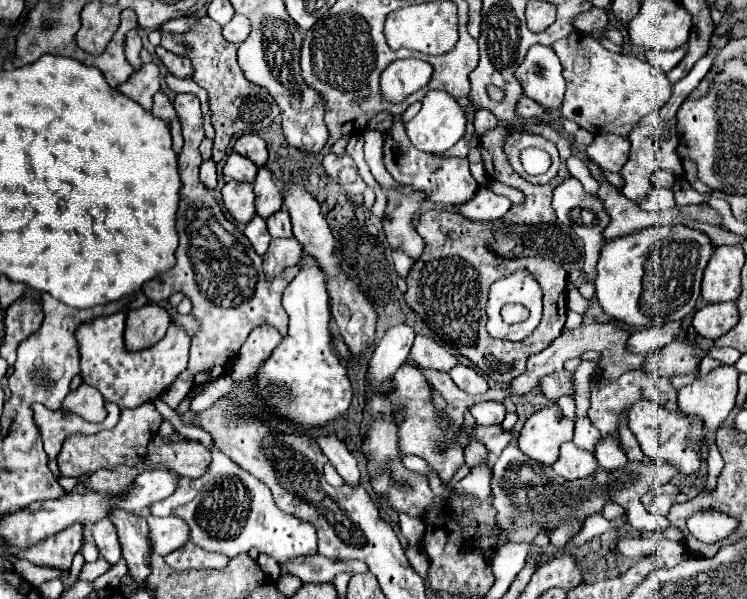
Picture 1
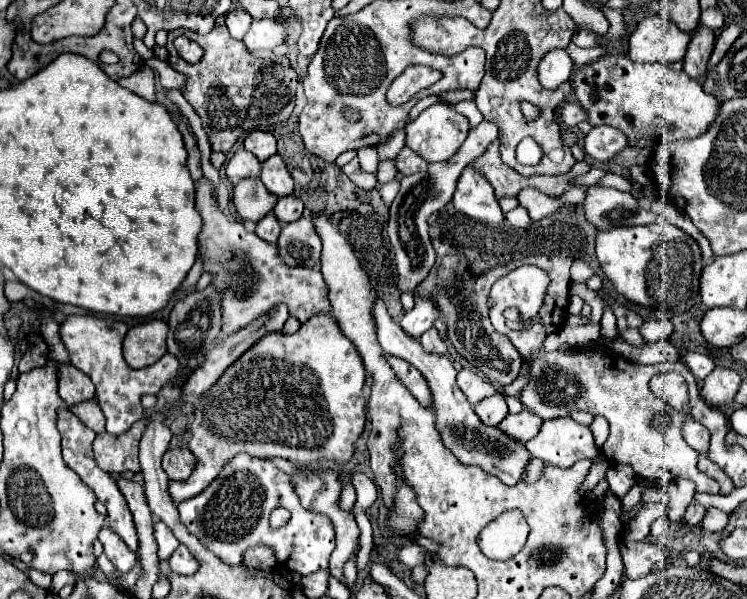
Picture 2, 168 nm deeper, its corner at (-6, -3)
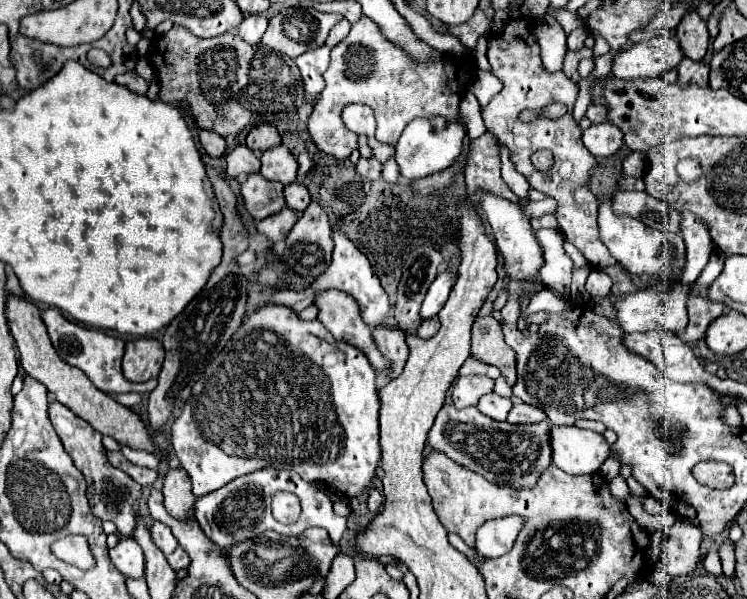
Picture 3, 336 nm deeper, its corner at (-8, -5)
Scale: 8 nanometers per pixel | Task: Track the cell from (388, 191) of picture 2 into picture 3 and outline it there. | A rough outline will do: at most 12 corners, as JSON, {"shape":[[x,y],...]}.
{"shape":[[395,159],[383,165],[383,179],[397,183],[399,167]]}

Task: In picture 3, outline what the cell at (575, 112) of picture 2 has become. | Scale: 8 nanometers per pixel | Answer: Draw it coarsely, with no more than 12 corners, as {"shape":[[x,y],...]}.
{"shape":[[591,105],[585,117],[591,123],[607,121],[607,109],[603,105]]}

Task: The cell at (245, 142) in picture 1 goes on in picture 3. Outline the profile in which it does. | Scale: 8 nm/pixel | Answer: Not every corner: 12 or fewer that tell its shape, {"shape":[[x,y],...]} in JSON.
{"shape":[[271,125],[253,127],[247,147],[263,153],[281,145]]}

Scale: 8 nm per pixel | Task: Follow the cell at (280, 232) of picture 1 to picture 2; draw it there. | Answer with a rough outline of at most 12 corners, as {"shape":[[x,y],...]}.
{"shape":[[295,195],[279,197],[273,213],[281,223],[303,215]]}

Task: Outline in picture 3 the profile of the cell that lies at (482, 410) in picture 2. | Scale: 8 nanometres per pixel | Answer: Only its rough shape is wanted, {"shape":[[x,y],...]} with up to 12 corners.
{"shape":[[497,393],[479,399],[477,409],[495,421],[505,421],[511,401]]}

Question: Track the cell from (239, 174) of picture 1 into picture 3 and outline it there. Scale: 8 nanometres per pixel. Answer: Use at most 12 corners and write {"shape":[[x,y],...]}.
{"shape":[[245,145],[227,155],[227,175],[257,173],[261,163]]}

